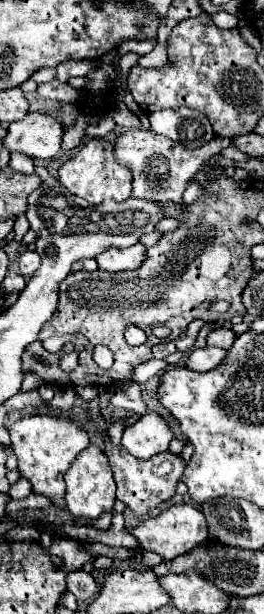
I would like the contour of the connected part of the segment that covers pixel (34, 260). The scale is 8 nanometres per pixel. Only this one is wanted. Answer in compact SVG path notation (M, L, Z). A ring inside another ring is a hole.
M26 250L26 252L22 252L18 256L18 264L20 264L20 274L26 276L26 278L30 278L40 268L40 258L38 258L36 252Z

